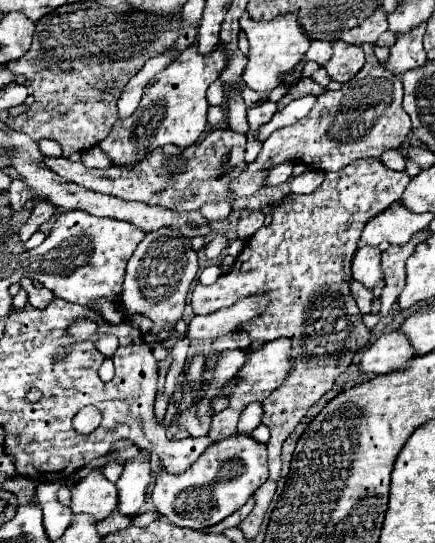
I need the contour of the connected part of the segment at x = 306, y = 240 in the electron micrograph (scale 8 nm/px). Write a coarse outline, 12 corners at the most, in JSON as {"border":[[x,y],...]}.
{"border":[[376,158],[288,194],[194,314],[268,294],[292,340],[262,402],[268,466],[372,330],[350,292],[366,222],[410,176]]}

